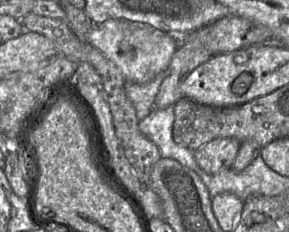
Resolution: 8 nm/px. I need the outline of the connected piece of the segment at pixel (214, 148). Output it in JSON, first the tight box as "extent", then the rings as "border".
{"extent":[194,138,240,174],"border":[[[217,138],[194,151],[198,166],[208,174],[232,168],[240,148],[240,141],[234,138]]]}

